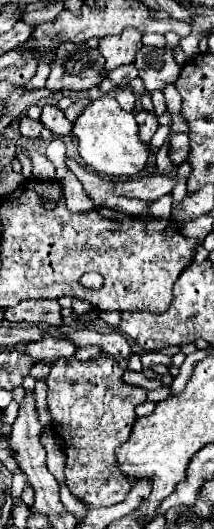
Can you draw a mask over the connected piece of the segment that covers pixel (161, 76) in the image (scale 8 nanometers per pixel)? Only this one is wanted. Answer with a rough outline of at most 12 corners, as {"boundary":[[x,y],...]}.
{"boundary":[[141,47],[135,67],[147,91],[163,91],[181,73],[167,49]]}

